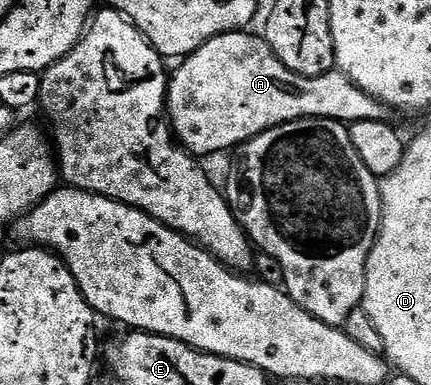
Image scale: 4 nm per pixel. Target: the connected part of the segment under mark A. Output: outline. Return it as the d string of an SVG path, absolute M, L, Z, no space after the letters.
M244 30L215 36L202 44L193 55L182 57L178 61L179 69L170 73L167 81L167 114L171 131L176 141L192 156L204 158L214 152L230 153L236 146L246 144L273 126L310 116L340 120L348 126L359 120L384 119L383 101L365 94L365 90L361 90L345 73L332 70L320 76L297 74L279 61L262 35L254 36L253 33Z

